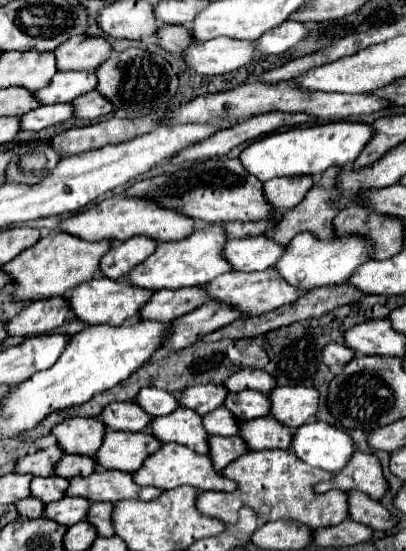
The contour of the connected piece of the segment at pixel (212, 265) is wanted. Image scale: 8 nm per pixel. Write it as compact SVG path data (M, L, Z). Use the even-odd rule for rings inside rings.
M202 225L198 227L198 231L194 231L190 237L178 243L158 243L156 251L144 263L140 263L128 273L126 283L148 291L182 289L182 287L196 287L208 283L210 279L230 271L230 267L226 267L226 261L222 259L220 253L224 243L226 239L222 239L222 231L218 231L218 225Z

